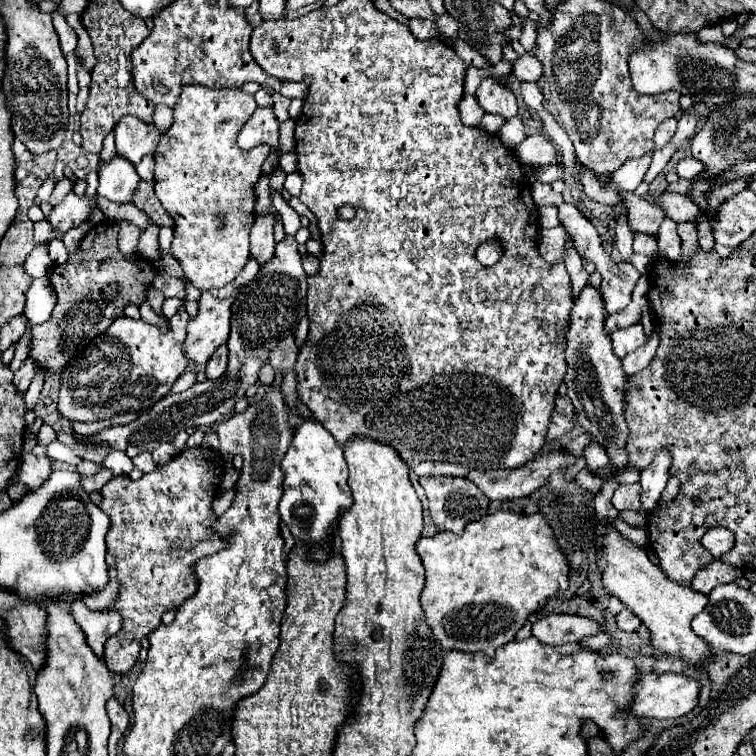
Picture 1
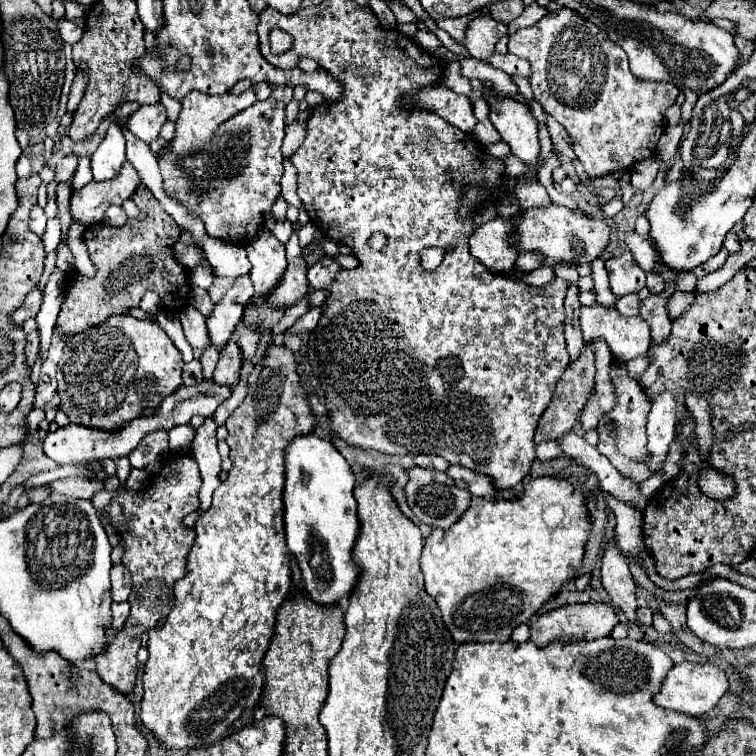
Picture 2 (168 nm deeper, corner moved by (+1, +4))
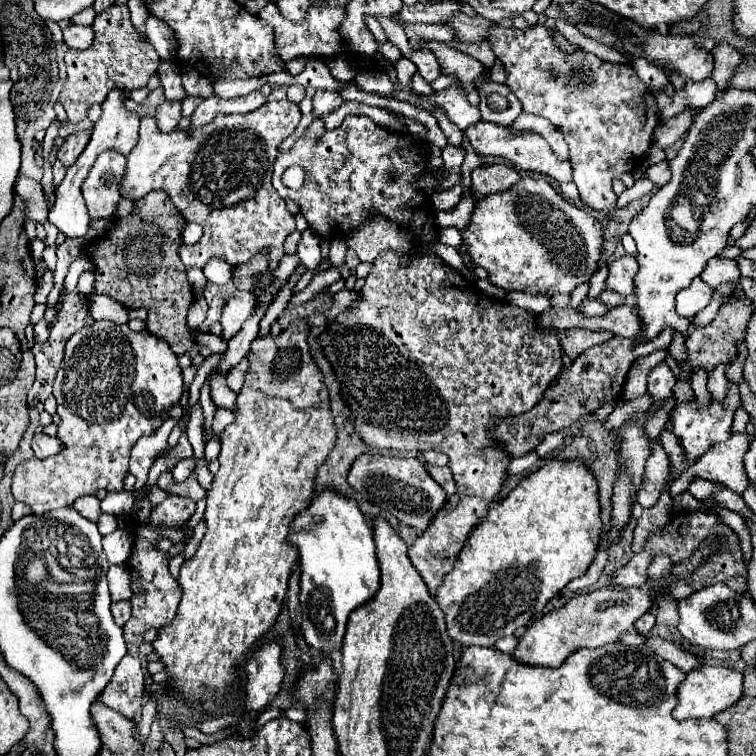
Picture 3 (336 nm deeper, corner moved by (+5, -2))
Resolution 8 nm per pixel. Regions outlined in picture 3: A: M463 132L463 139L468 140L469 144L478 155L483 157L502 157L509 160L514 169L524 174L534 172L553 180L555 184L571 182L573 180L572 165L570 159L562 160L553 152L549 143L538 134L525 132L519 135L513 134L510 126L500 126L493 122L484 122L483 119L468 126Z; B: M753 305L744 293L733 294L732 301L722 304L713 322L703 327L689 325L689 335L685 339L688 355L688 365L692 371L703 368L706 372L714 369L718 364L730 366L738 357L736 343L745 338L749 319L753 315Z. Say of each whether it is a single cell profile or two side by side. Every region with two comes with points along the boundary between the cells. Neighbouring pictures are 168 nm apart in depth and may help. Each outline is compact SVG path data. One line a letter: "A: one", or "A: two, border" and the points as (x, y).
A: one
B: one

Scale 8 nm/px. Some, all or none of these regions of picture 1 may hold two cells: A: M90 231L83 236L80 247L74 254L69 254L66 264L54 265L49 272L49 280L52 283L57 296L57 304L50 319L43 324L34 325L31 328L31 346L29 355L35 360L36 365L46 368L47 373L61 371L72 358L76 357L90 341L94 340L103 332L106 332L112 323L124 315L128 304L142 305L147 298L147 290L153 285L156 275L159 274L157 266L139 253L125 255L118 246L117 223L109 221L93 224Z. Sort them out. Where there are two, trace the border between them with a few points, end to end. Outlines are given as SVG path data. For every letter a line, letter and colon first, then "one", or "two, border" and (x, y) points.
A: one

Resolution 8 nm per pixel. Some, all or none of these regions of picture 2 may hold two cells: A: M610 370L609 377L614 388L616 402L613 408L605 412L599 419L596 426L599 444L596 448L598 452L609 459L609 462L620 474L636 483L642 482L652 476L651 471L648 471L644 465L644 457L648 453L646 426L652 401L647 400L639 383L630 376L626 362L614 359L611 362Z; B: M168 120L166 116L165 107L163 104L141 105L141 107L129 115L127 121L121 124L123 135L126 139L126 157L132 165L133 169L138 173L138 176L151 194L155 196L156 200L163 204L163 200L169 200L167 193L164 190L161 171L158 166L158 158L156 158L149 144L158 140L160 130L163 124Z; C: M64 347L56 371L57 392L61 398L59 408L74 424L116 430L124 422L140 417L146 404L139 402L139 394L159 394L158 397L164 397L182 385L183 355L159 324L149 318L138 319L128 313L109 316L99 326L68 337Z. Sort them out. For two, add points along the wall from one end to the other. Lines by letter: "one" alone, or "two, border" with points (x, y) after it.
A: one
B: two, border (123, 124), (131, 134), (148, 144)
C: one

